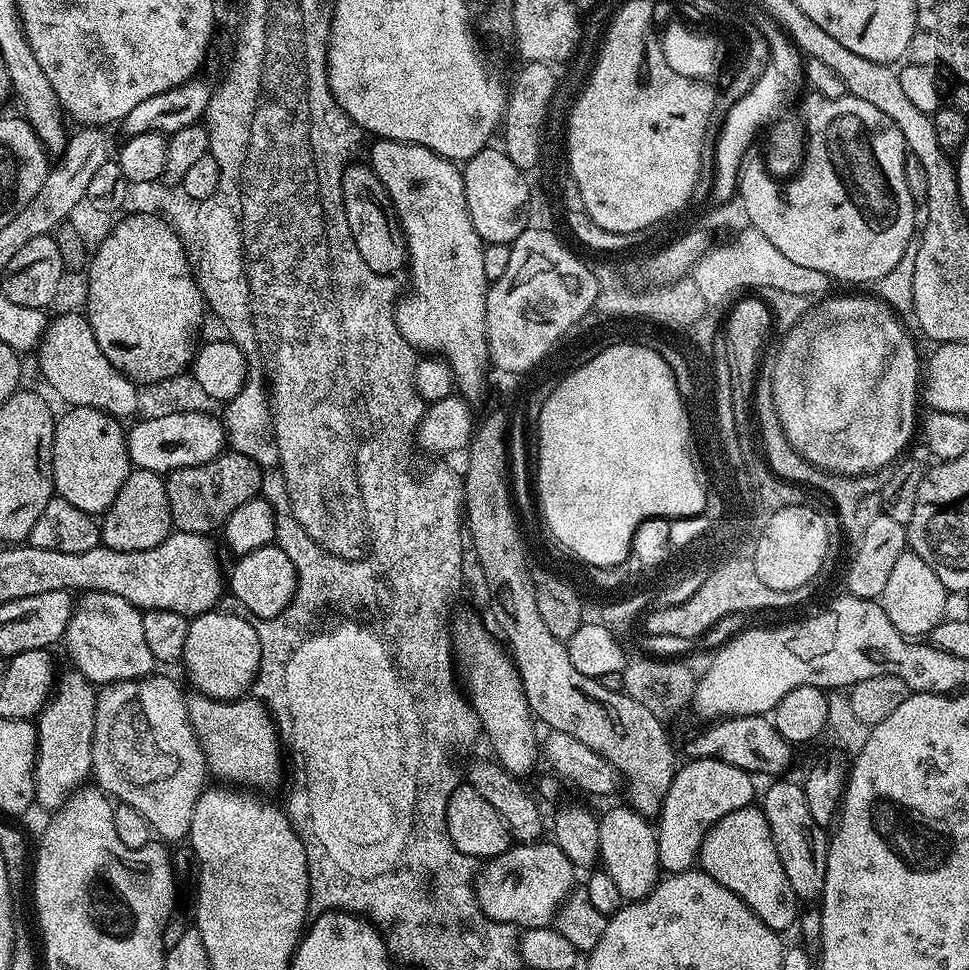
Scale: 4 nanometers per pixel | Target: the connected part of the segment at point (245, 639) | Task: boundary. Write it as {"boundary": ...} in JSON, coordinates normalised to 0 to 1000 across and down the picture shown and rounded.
{"boundary":[[[220,629],[197,636],[188,686],[190,685],[191,691],[194,692],[194,701],[201,712],[211,713],[222,722],[246,722],[259,710],[260,703],[264,699],[264,692],[268,686],[268,663],[259,638],[251,634],[243,635],[239,631],[227,630]]]}

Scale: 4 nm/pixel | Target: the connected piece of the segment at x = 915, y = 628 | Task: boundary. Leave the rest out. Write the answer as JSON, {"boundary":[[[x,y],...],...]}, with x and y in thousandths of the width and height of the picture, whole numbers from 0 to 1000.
{"boundary":[[[934,567],[923,579],[923,589],[918,592],[918,597],[914,600],[914,608],[910,615],[910,622],[918,641],[935,658],[954,658],[962,653],[975,638],[974,626],[978,623],[980,611],[975,606],[974,601],[964,592],[951,575],[940,567]]]}

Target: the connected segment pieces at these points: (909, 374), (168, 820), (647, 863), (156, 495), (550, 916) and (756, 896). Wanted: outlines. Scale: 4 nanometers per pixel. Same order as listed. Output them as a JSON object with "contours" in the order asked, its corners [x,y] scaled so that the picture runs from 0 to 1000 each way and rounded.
{"contours":[[[[863,305],[860,309],[850,307],[831,323],[824,333],[808,343],[805,364],[801,367],[801,376],[797,379],[797,418],[805,432],[805,437],[813,437],[811,449],[821,454],[821,462],[830,466],[830,472],[838,470],[838,478],[848,487],[860,487],[864,491],[895,491],[907,488],[941,454],[941,444],[946,444],[945,412],[947,416],[947,397],[951,392],[951,367],[945,364],[945,355],[937,347],[937,342],[924,330],[922,319],[907,308],[895,309],[892,305]]],[[[164,695],[109,705],[99,715],[95,758],[95,800],[98,807],[117,826],[133,829],[169,868],[189,867],[193,863],[198,836],[213,811],[211,778],[196,748],[190,719],[191,714],[186,713],[175,698]]],[[[647,831],[630,834],[624,841],[618,842],[618,847],[619,891],[622,898],[634,905],[638,922],[642,922],[645,929],[664,928],[673,921],[683,903],[676,853],[671,848],[670,842],[659,841],[653,833]]],[[[137,482],[132,488],[126,505],[114,518],[114,522],[102,533],[104,562],[114,567],[141,569],[163,563],[179,547],[175,518],[171,513],[170,492],[159,485]]],[[[533,868],[518,880],[507,884],[504,891],[494,896],[489,904],[489,919],[495,936],[508,948],[515,953],[526,953],[537,959],[546,957],[563,957],[571,952],[574,939],[578,937],[578,931],[584,927],[592,914],[590,902],[592,896],[588,885],[580,880],[580,876],[573,868]]],[[[787,832],[757,835],[742,845],[724,868],[720,891],[729,901],[733,901],[733,905],[762,922],[762,926],[766,926],[766,930],[770,930],[770,934],[774,934],[774,938],[778,938],[778,942],[782,942],[782,946],[800,961],[812,962],[812,957],[822,952],[824,929],[811,905],[811,897],[807,897]]]]}

